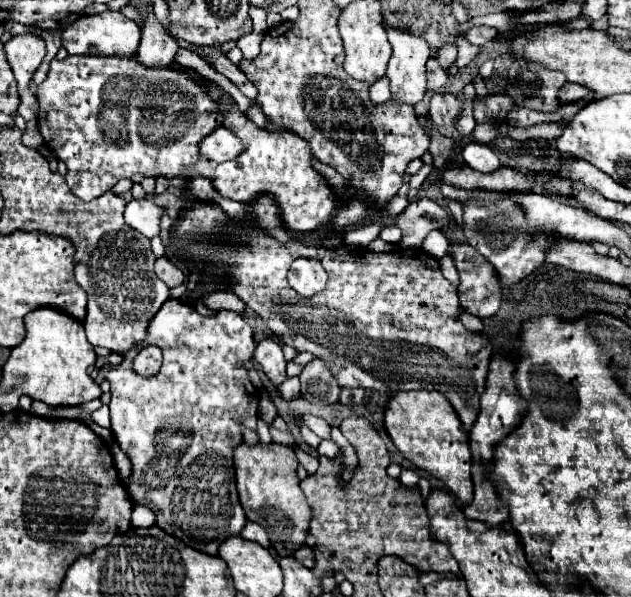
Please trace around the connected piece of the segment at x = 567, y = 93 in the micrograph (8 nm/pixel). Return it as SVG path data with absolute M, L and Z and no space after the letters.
M566 83L562 87L562 103L570 103L570 101L580 101L590 93L590 89L586 89L584 85L578 83Z

